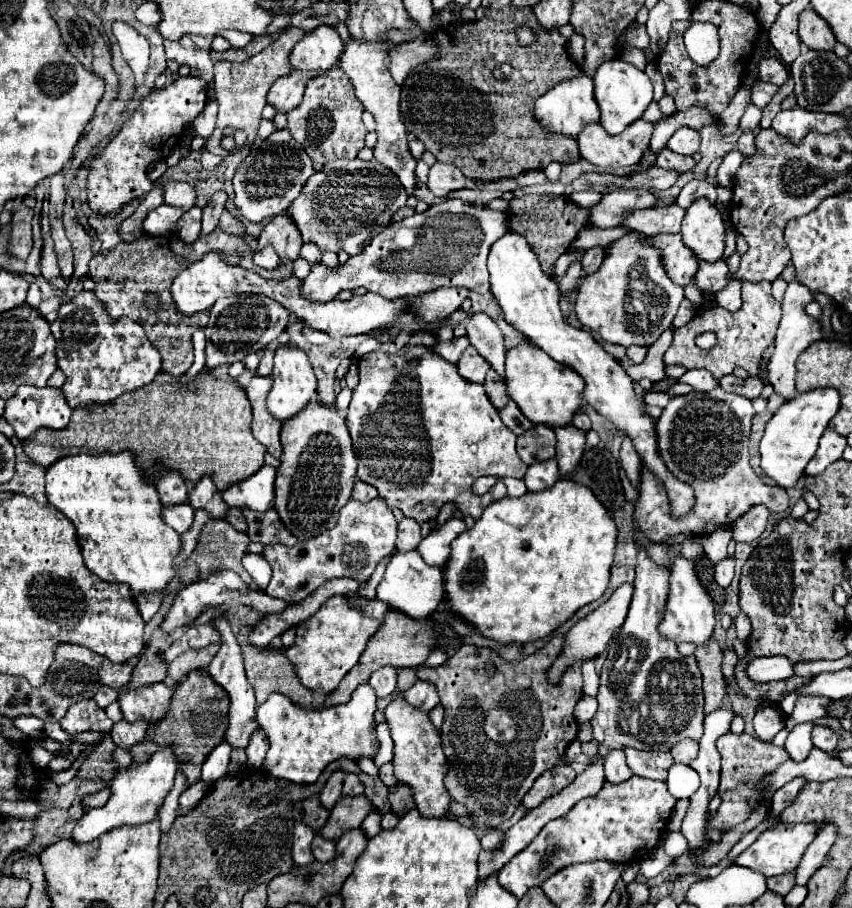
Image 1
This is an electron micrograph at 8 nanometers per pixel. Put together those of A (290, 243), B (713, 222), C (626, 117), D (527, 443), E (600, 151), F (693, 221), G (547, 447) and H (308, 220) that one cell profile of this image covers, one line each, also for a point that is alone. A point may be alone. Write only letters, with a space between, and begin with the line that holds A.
A
B F
C
D G
E
H

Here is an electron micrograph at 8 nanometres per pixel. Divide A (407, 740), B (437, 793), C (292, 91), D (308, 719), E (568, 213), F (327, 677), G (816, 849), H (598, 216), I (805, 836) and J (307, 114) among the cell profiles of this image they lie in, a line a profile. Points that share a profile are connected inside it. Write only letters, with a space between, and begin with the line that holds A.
A B
C
D
E
F
G
H
I
J

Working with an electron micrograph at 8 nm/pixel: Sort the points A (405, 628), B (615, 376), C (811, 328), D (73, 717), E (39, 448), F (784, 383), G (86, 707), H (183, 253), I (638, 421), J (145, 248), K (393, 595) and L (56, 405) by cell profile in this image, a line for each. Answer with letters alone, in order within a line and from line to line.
A
B I
C F
D G
E
H J
K
L

